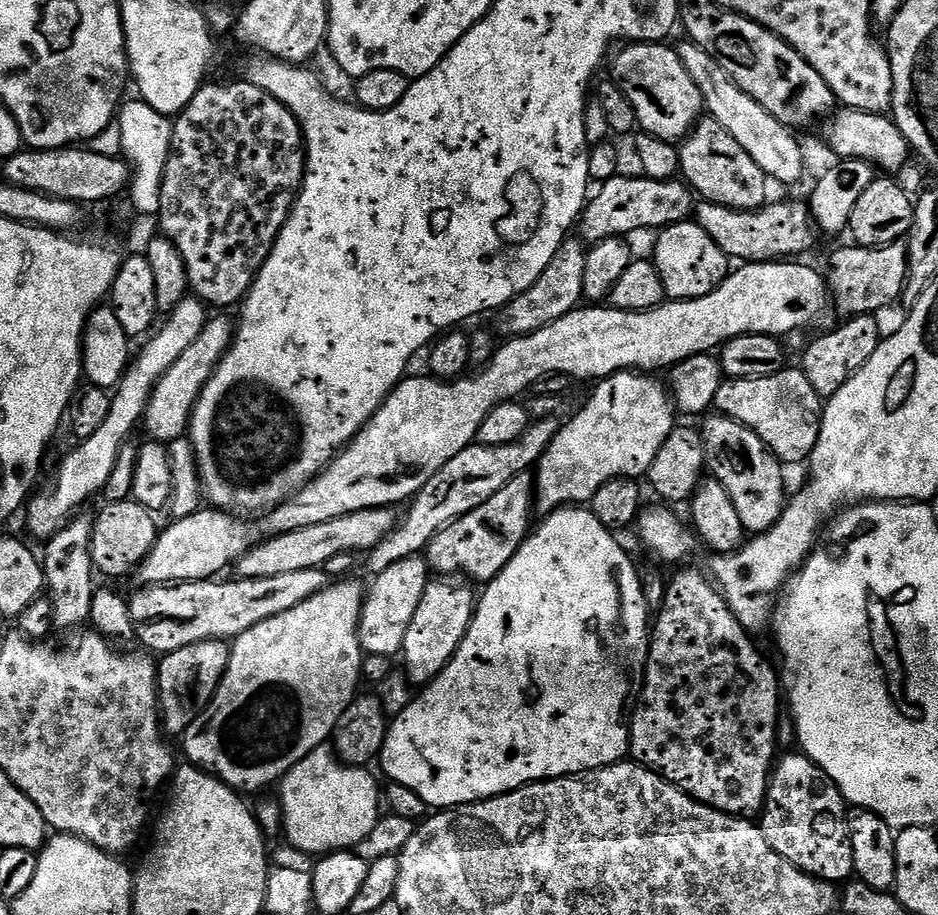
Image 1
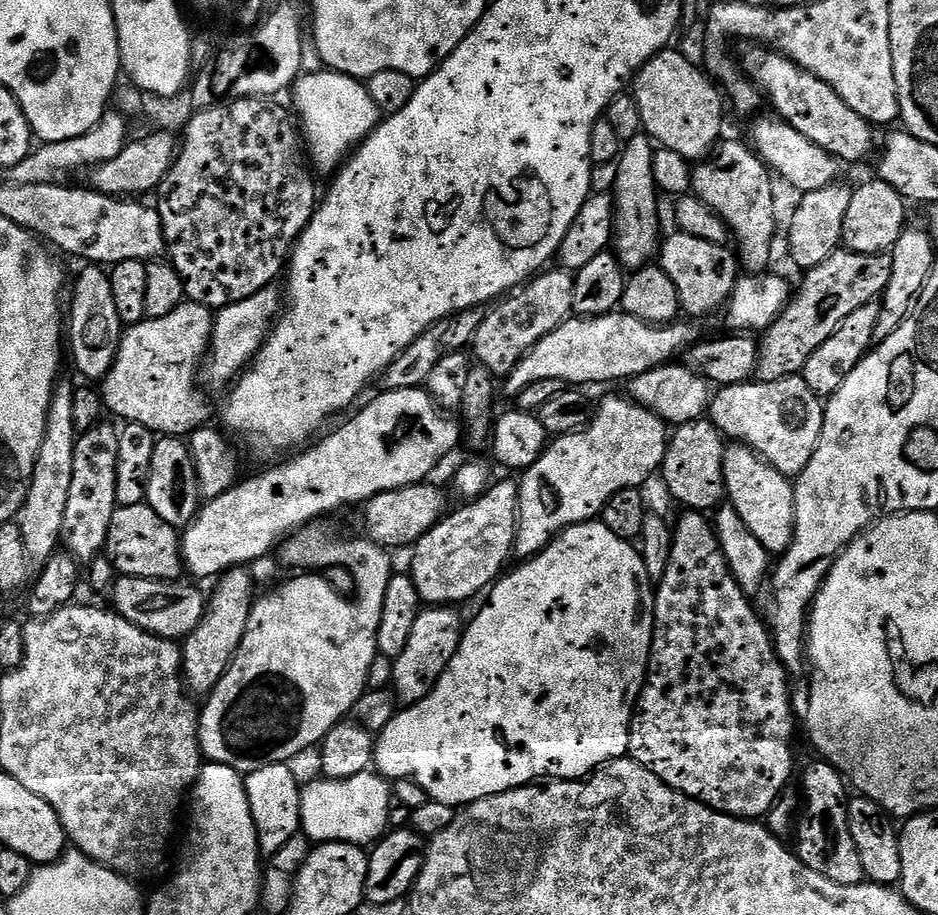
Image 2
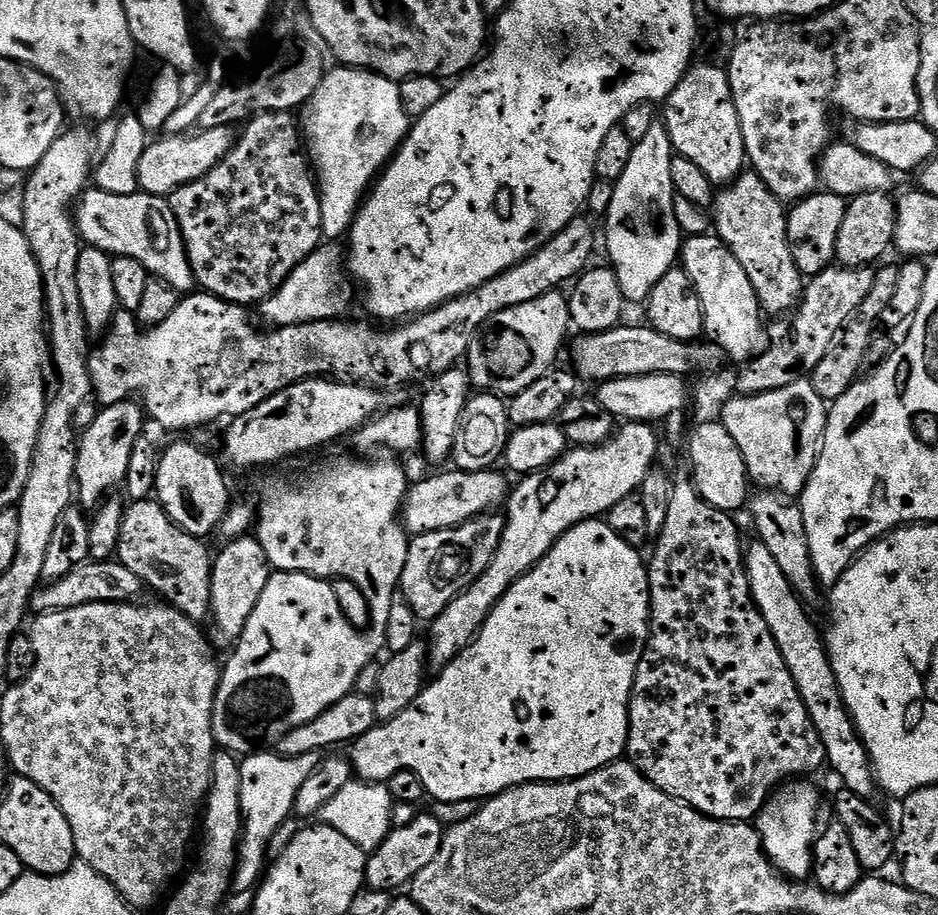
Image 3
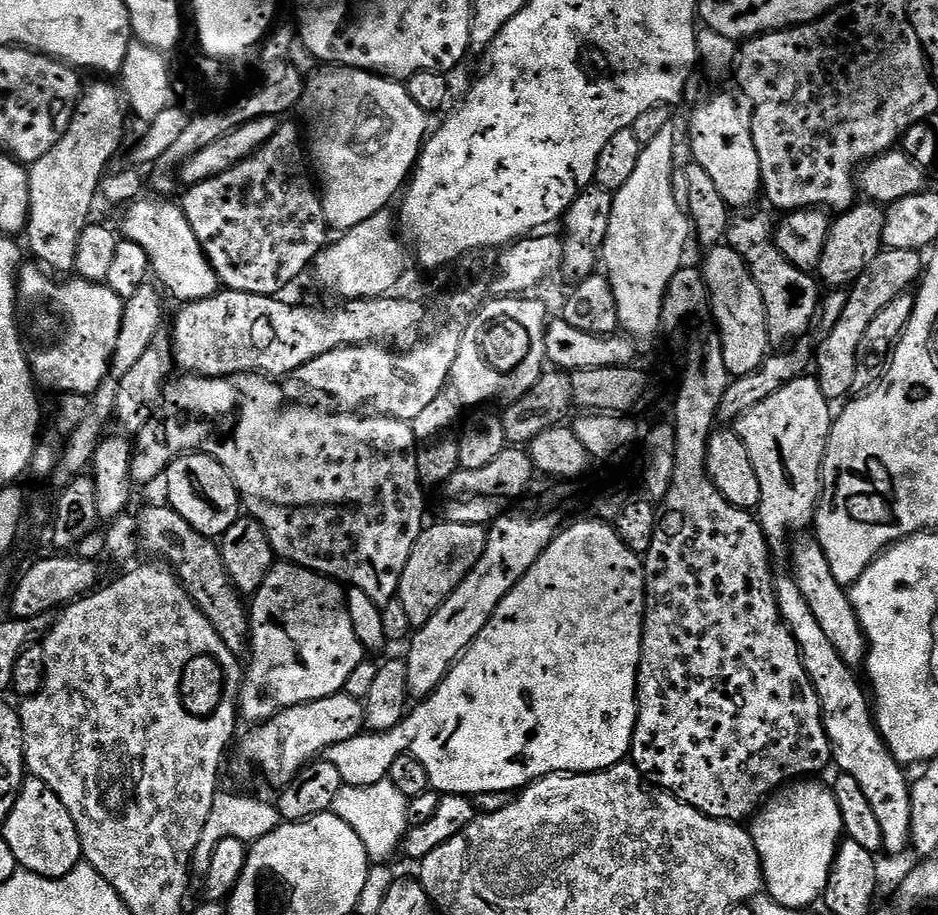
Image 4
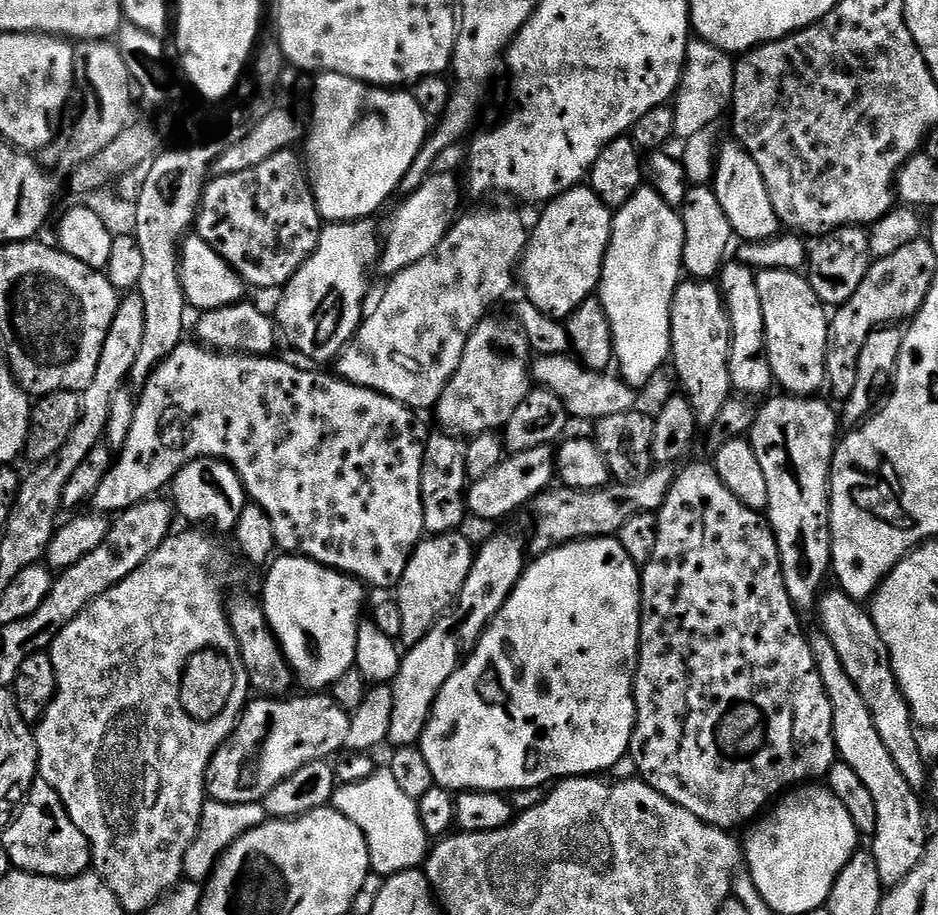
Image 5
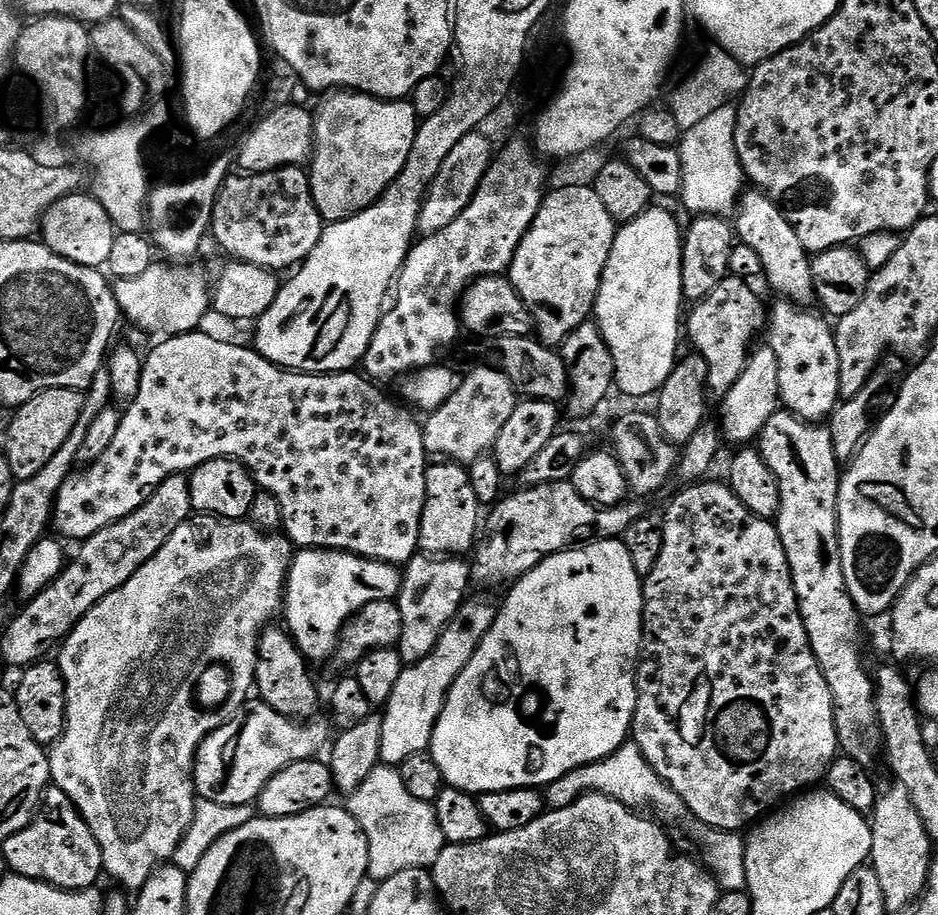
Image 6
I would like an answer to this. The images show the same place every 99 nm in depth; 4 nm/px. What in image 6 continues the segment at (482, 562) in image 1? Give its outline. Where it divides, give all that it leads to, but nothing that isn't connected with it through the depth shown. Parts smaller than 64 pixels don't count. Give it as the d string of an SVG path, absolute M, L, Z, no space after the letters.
M417 554L403 565L402 583L398 603L402 614L402 630L398 651L405 665L416 664L442 638L442 630L458 614L458 610L469 599L468 584L473 583L469 561L464 558L445 558L431 554Z

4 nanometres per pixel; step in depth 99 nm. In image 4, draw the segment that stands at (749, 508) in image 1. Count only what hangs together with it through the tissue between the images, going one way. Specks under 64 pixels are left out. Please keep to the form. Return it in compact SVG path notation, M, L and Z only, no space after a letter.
M800 534L791 541L790 557L792 556L791 575L796 581L798 590L802 590L806 597L806 603L810 606L814 619L818 621L818 626L826 633L826 638L830 638L834 650L852 669L856 670L865 663L868 655L868 640L864 637L862 626L858 622L858 614L852 605L851 595L846 591L845 585L834 578L830 571L830 562L826 562L826 554L822 546L816 541L815 535Z

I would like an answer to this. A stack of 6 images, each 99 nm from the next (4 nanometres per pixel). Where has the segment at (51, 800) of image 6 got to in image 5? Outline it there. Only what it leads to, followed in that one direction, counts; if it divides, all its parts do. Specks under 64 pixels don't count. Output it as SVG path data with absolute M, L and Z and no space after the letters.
M39 778L20 805L13 821L2 834L2 842L10 854L13 869L35 876L71 878L83 876L92 868L92 847L74 826L60 795Z

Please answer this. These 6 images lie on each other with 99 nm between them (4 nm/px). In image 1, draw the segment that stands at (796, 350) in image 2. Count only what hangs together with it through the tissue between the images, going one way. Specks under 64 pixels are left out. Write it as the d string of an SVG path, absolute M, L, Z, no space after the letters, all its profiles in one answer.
M904 242L888 244L885 248L840 248L832 256L826 271L829 293L840 300L853 300L864 314L880 314L883 308L899 301L908 281L908 245Z

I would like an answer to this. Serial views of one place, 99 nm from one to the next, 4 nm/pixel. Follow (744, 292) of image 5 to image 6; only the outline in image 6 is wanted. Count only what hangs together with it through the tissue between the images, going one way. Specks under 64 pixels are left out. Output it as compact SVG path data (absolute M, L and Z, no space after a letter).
M767 346L757 347L745 364L738 382L728 391L720 412L724 417L718 420L723 439L735 446L748 446L759 437L760 432L770 422L772 415L781 407L778 390L778 362L774 358L774 350Z

